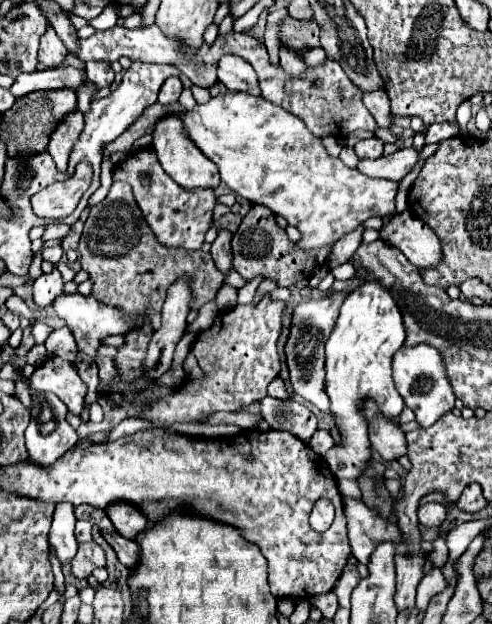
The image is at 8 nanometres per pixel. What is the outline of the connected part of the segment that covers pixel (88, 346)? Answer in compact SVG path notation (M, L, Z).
M62 294L58 296L54 302L52 302L56 314L60 318L66 320L68 328L72 330L74 338L76 338L76 344L78 344L78 350L88 354L88 356L94 356L96 350L100 348L102 340L108 338L108 336L126 336L128 332L134 332L134 330L140 330L144 326L144 318L142 316L130 316L126 314L124 310L120 308L112 308L112 306L106 306L102 302L98 302L96 298L92 296L82 296L82 294Z

